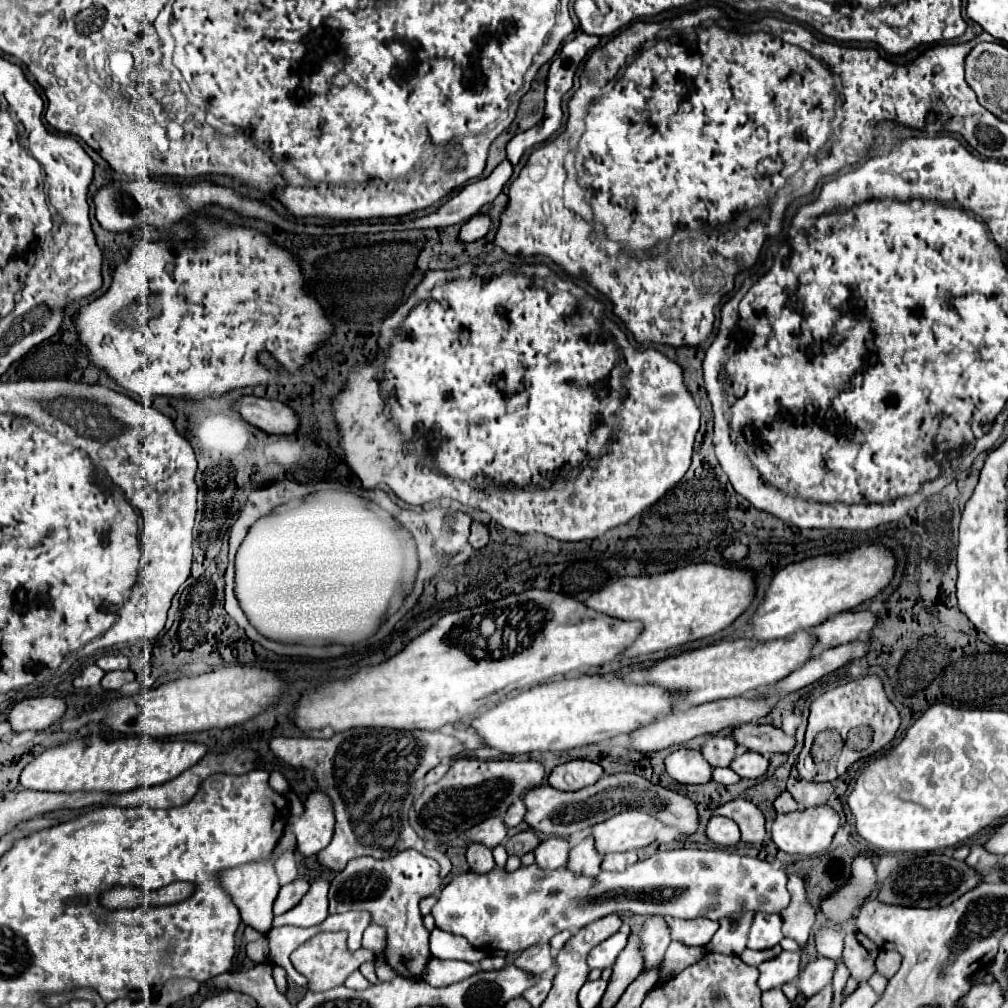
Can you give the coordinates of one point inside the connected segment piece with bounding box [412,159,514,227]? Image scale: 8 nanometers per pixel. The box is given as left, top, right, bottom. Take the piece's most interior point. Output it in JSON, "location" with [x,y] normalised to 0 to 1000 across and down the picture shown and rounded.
{"location":[465,198]}

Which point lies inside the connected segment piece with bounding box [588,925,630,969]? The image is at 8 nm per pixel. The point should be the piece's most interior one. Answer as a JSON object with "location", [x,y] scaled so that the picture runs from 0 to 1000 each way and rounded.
{"location":[598,947]}

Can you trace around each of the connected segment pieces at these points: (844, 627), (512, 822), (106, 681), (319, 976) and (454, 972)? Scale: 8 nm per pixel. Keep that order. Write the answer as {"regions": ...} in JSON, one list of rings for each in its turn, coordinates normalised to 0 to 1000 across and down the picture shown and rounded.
{"regions":[[[[863,606],[831,608],[825,614],[804,624],[810,644],[823,644],[835,638],[845,638],[857,632],[869,620],[869,612]]],[[[512,795],[512,797],[502,805],[502,809],[500,809],[498,813],[500,813],[502,820],[512,820],[514,816],[518,816],[520,809],[522,809],[522,799],[520,799],[518,795]]],[[[129,664],[127,666],[109,666],[101,674],[101,682],[107,684],[107,686],[117,686],[123,678],[129,678],[133,674],[135,674],[135,670]]],[[[317,926],[294,941],[288,951],[292,960],[306,971],[308,983],[325,983],[333,977],[339,977],[347,965],[351,965],[359,955],[369,953],[371,947],[365,941],[355,941],[347,945],[341,926]]],[[[427,951],[425,963],[421,965],[421,973],[427,975],[429,979],[444,979],[448,975],[454,975],[458,971],[464,971],[470,967],[474,961],[468,955],[460,953],[437,953],[437,951]]]]}

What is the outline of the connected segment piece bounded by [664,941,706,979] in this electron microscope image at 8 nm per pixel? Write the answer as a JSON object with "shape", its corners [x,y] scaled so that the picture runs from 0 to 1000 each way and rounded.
{"shape":[[[667,934],[659,948],[659,971],[665,971],[667,965],[675,965],[683,957],[690,955],[700,943],[694,939],[681,939],[673,934]]]}

